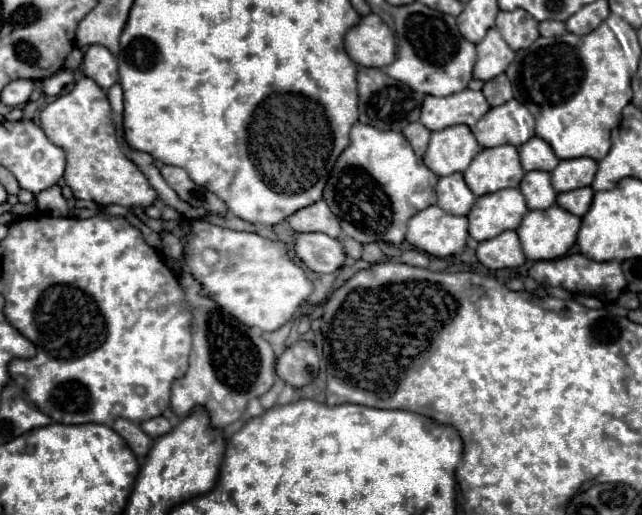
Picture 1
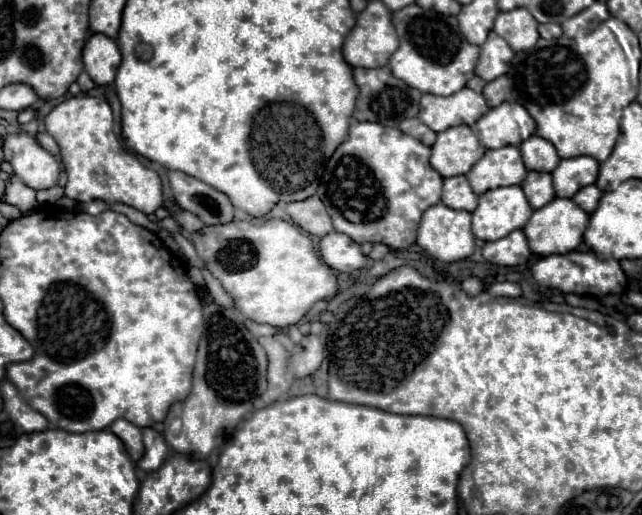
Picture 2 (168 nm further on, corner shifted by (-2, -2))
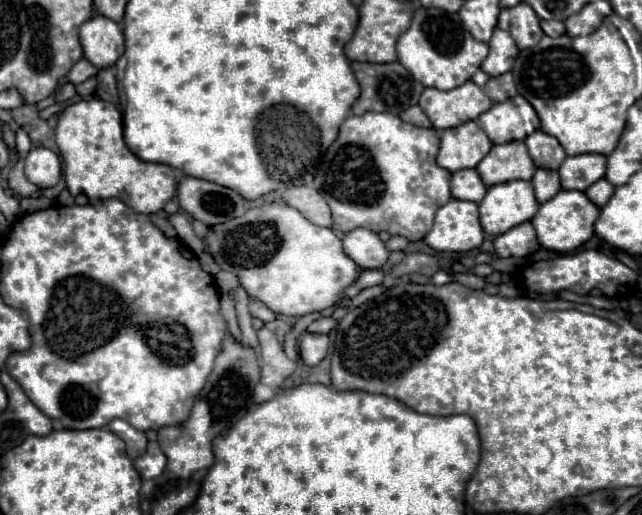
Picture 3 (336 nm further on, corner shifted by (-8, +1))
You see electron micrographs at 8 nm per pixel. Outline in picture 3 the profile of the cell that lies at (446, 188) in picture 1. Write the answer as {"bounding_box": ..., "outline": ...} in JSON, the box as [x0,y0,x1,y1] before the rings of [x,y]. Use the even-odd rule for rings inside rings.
{"bounding_box":[452,170,486,202],"outline":[[[458,170],[452,174],[452,198],[480,202],[486,194],[486,186],[476,170]]]}

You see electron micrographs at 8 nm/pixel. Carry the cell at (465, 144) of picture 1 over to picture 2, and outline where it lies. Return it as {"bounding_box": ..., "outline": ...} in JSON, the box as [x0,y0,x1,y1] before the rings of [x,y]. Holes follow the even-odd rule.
{"bounding_box":[430,125,486,177],"outline":[[[458,125],[438,133],[432,145],[430,165],[442,177],[466,175],[484,153],[486,149],[480,145],[474,131],[468,125]]]}

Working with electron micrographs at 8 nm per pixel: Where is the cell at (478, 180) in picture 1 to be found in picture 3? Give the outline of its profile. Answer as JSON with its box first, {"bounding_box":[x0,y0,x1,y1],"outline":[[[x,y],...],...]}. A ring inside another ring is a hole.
{"bounding_box":[476,140,536,186],"outline":[[[514,140],[500,146],[492,146],[492,150],[484,156],[476,170],[486,186],[494,186],[510,180],[530,180],[536,166],[524,142]]]}

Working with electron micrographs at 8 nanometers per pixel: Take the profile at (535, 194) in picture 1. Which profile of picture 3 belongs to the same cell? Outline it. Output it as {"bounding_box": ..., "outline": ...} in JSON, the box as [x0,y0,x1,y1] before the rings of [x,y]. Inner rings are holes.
{"bounding_box":[532,168,560,204],"outline":[[[538,168],[534,172],[532,178],[532,186],[536,192],[536,200],[542,204],[548,198],[554,198],[560,192],[560,178],[556,170],[546,170],[546,168]]]}

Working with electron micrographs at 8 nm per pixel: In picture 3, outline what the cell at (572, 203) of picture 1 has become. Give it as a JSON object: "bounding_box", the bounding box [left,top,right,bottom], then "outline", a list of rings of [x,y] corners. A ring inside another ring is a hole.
{"bounding_box":[586,178,614,206],"outline":[[[600,178],[598,182],[594,182],[588,190],[586,190],[588,198],[596,204],[596,206],[604,206],[608,202],[608,198],[614,194],[614,186],[606,180],[606,178]]]}

